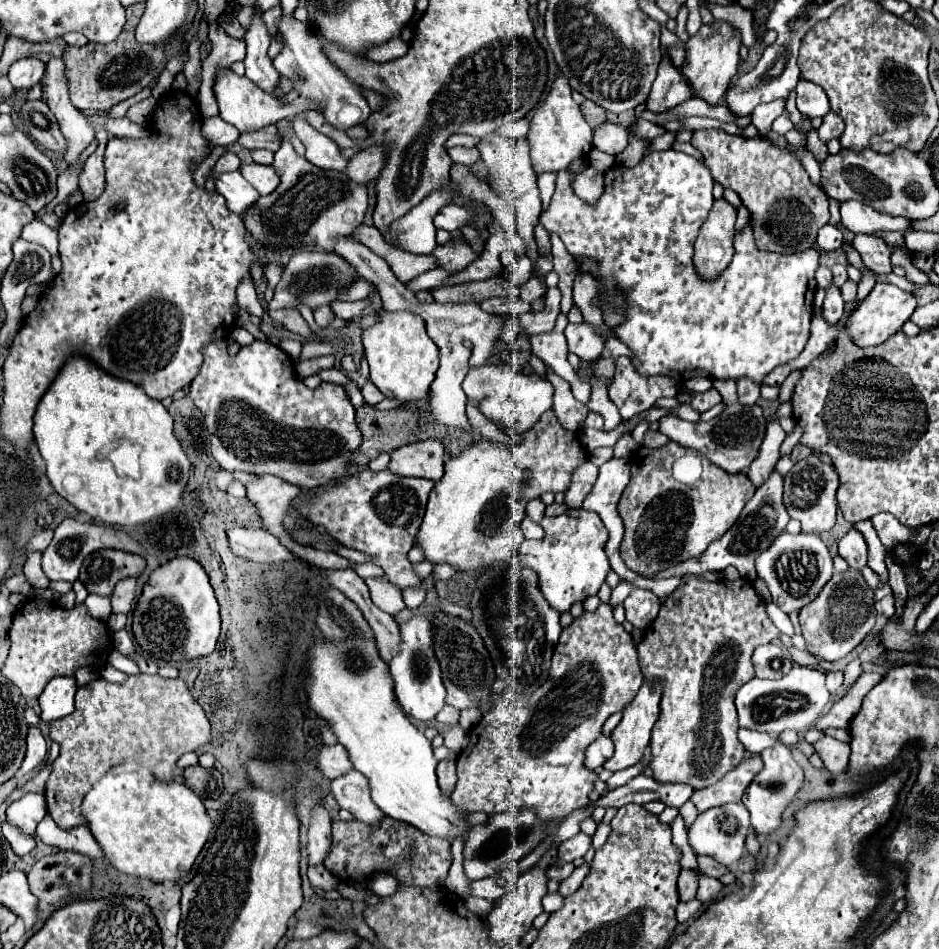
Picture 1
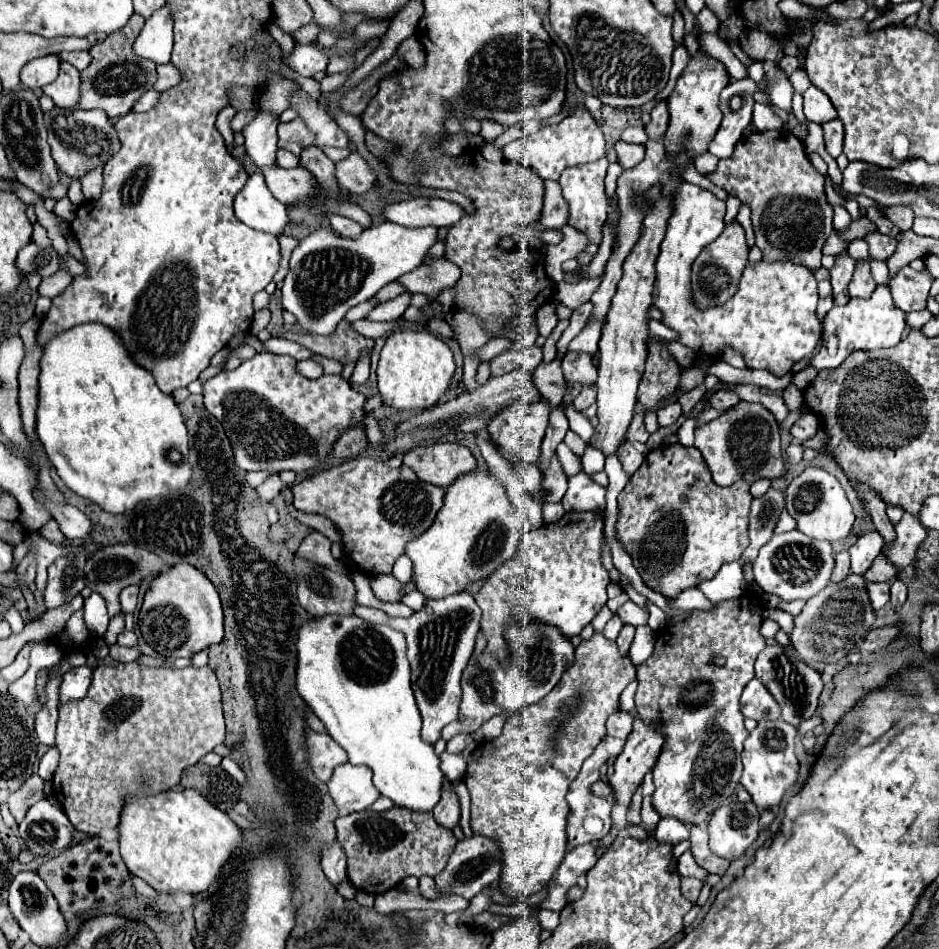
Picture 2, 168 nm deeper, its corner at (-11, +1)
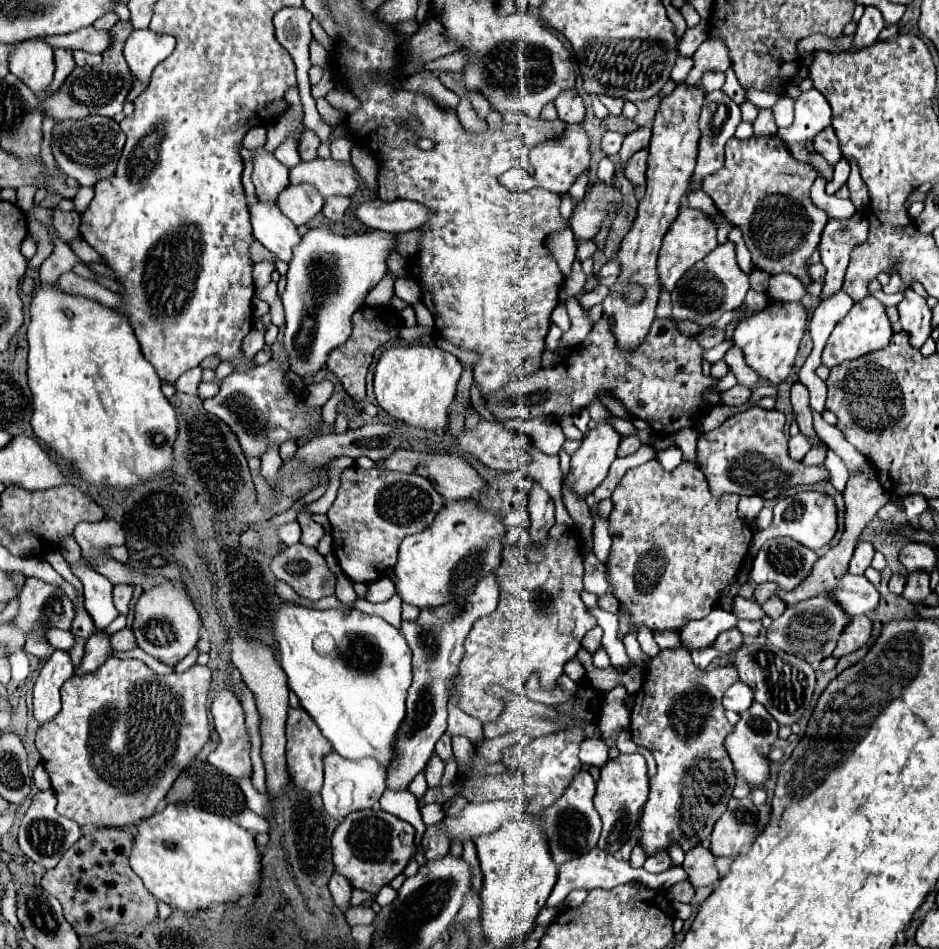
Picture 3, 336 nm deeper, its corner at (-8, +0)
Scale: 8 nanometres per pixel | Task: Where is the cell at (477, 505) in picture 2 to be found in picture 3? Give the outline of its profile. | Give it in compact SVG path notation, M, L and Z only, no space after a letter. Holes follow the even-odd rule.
M476 502L446 504L436 520L422 532L406 536L394 566L394 586L402 602L416 608L436 608L456 598L470 596L480 578L502 562L502 538L506 528L494 512L484 512Z

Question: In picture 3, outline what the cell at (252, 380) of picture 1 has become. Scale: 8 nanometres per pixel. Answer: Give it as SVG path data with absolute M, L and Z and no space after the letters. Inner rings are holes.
M270 360L264 366L256 366L248 372L232 372L220 384L220 392L214 398L204 400L204 408L220 420L224 420L238 436L244 454L260 456L270 442L282 444L284 440L300 440L318 430L320 410L312 410L300 396L286 388L282 366Z

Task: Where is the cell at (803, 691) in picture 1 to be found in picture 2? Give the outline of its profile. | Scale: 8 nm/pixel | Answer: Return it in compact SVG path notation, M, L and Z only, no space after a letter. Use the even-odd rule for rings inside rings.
M751 679L741 695L741 713L755 721L779 721L781 707L771 695L771 691L759 683L759 679Z

